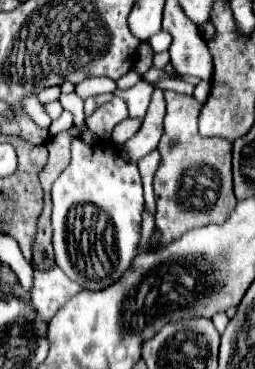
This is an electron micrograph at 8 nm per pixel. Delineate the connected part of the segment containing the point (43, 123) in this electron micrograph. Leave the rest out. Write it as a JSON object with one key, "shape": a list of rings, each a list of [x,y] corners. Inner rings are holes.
{"shape":[[[24,96],[24,98],[22,98],[22,110],[24,110],[24,114],[26,114],[34,124],[38,124],[40,128],[48,128],[48,126],[50,126],[48,114],[44,112],[42,104],[40,104],[34,96]]]}

